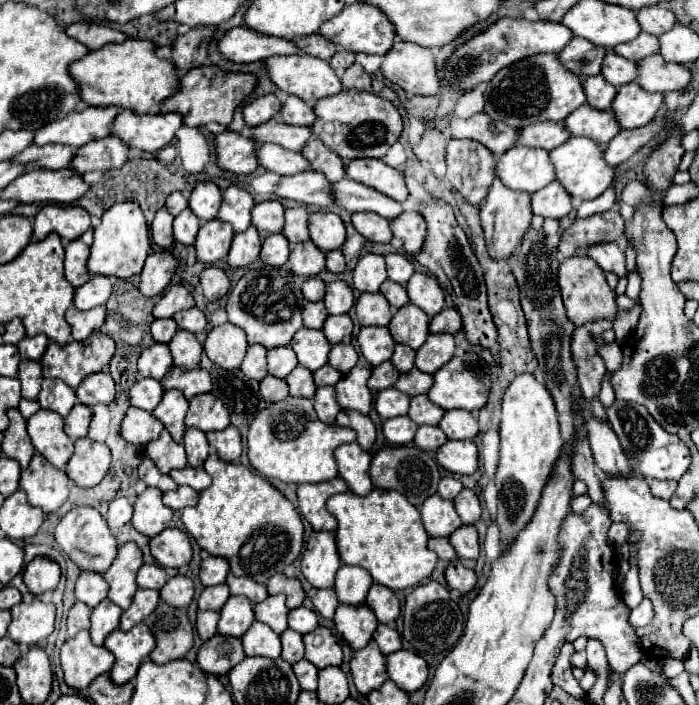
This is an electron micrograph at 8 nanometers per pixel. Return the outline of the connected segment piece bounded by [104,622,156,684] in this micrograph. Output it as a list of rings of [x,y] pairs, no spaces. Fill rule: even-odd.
[[[142,622],[142,624],[136,624],[128,632],[122,632],[120,628],[114,630],[106,638],[104,646],[116,656],[116,662],[110,670],[112,682],[126,684],[136,676],[140,662],[154,650],[156,638],[152,630]]]

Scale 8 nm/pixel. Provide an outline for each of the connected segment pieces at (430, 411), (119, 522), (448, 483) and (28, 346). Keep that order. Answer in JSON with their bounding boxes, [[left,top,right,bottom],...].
[[408,394,444,426],[106,498,132,532],[438,476,464,500],[18,334,48,360]]

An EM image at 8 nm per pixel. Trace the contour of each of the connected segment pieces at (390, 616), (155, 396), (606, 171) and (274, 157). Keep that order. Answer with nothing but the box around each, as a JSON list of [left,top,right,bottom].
[[366,584,400,622],[130,378,164,412],[550,138,614,202],[256,144,308,176]]

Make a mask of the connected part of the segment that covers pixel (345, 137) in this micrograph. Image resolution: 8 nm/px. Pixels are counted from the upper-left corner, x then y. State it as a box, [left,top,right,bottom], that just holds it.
[310,90,402,160]

